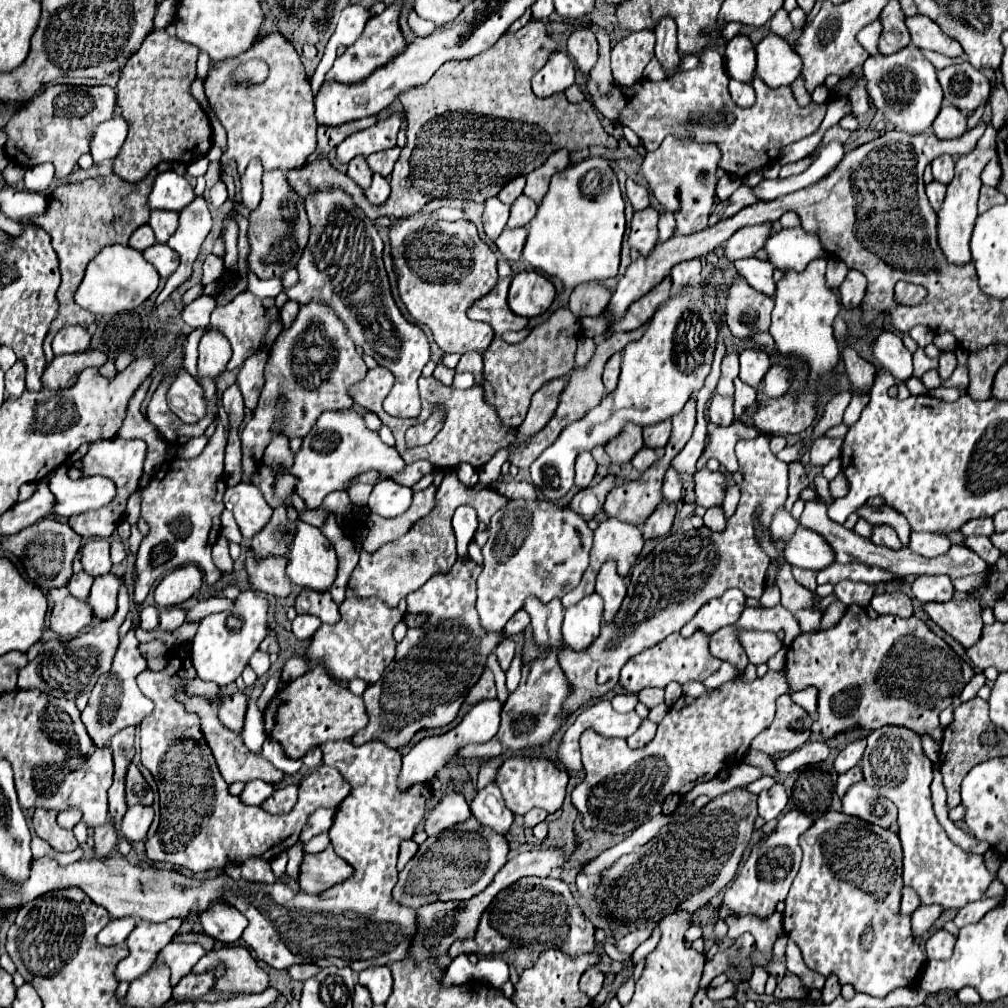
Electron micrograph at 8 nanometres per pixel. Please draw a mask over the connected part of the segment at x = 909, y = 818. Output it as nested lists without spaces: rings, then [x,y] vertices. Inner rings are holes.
[[[885,725],[885,727],[875,729],[867,737],[867,749],[861,759],[861,769],[863,769],[865,781],[871,787],[879,789],[881,795],[889,797],[899,809],[899,839],[903,845],[903,883],[917,891],[917,895],[921,897],[921,903],[923,905],[941,905],[943,909],[959,911],[967,903],[981,899],[985,895],[987,887],[991,885],[991,881],[995,879],[995,875],[985,871],[985,863],[983,863],[981,855],[967,853],[961,847],[953,845],[951,839],[947,837],[945,829],[937,821],[935,811],[933,811],[933,801],[931,801],[931,789],[929,789],[931,779],[933,779],[933,773],[931,773],[933,765],[927,759],[927,755],[923,753],[919,735],[907,727],[897,727],[897,725]]]

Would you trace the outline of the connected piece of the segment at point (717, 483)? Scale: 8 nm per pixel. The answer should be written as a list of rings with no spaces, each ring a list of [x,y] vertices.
[[[701,469],[695,473],[695,495],[697,495],[697,505],[709,509],[713,505],[723,503],[723,495],[727,489],[727,481],[723,473],[713,473],[709,469]]]

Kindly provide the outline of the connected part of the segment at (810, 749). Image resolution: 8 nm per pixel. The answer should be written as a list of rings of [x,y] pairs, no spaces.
[[[809,741],[805,743],[801,749],[781,757],[781,759],[773,759],[771,761],[775,763],[775,767],[779,769],[779,773],[793,773],[795,769],[803,767],[803,765],[813,765],[813,763],[821,763],[829,757],[831,753],[831,747],[827,745],[827,741]]]

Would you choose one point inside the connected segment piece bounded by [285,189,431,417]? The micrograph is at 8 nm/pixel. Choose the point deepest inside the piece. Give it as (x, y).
(342, 265)

